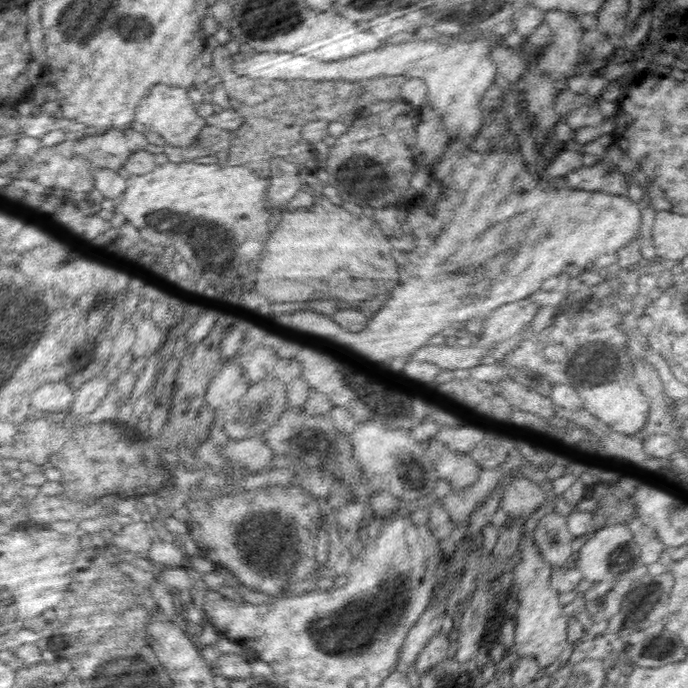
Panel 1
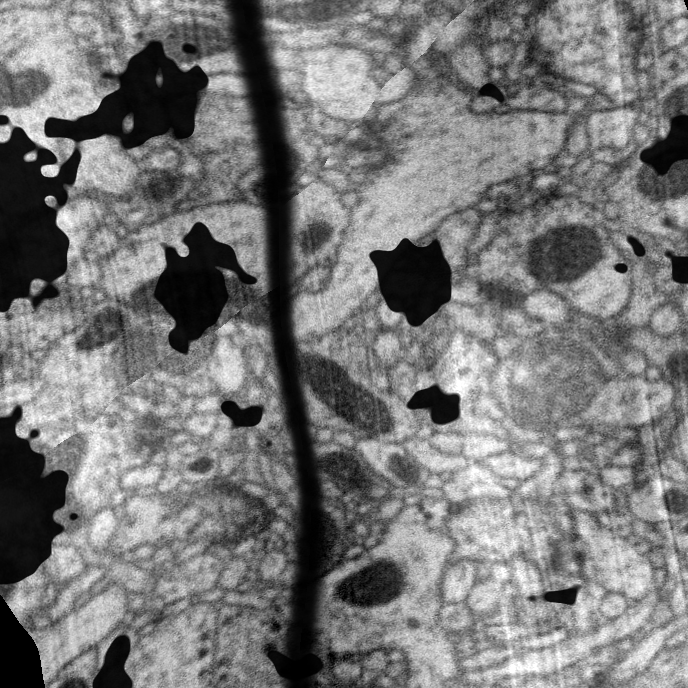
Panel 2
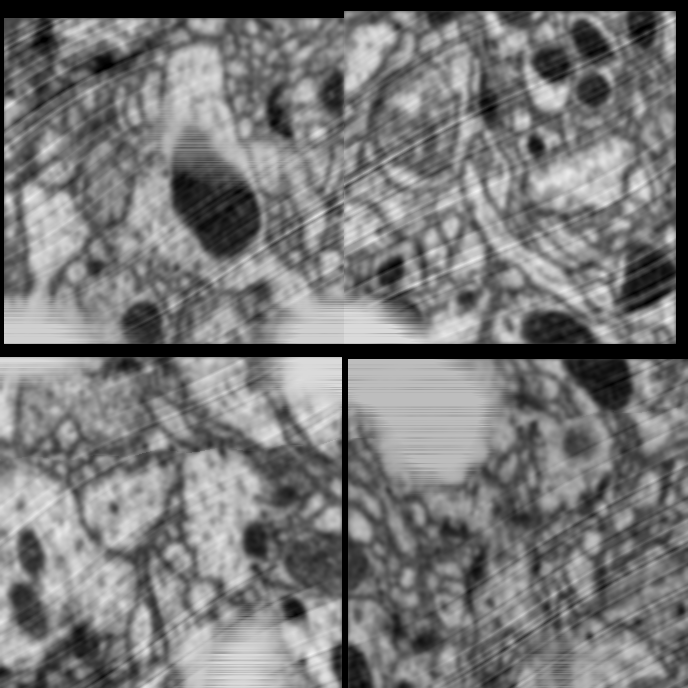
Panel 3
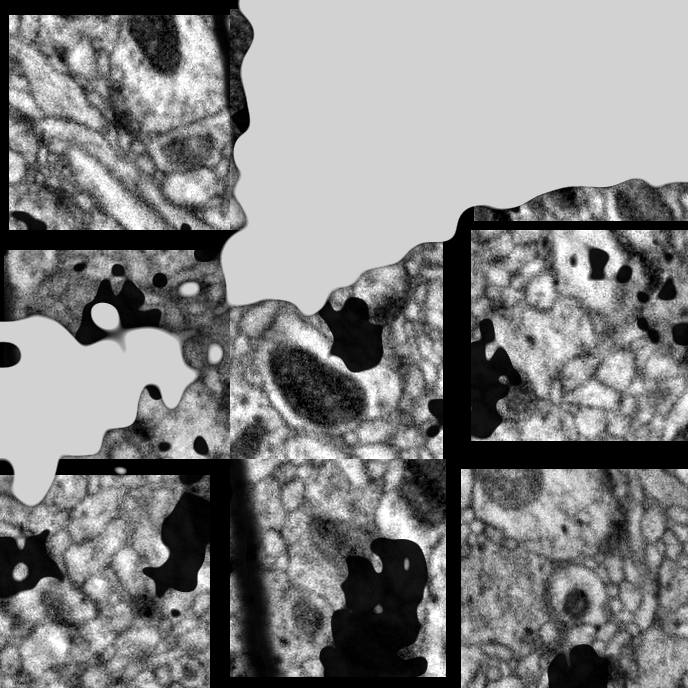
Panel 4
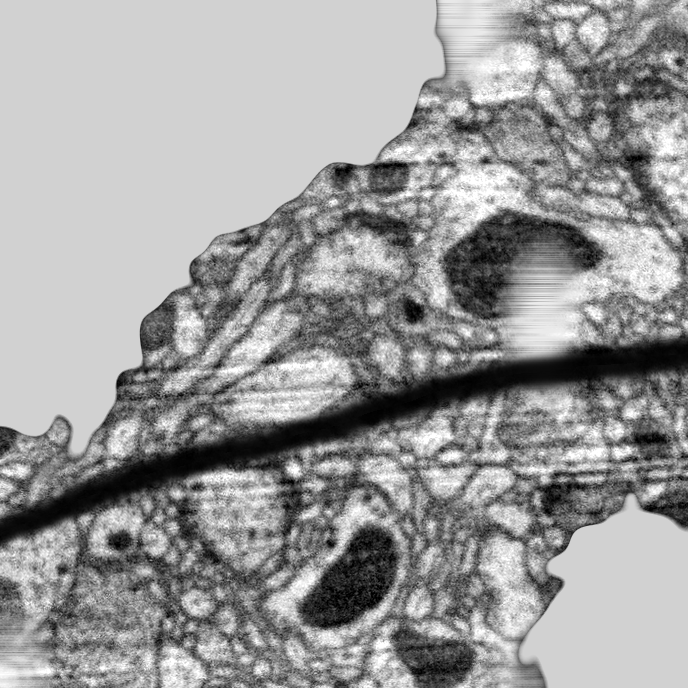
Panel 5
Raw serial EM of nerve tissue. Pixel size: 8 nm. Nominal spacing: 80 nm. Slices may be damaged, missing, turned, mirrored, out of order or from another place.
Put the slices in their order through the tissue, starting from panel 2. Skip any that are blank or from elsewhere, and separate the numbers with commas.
2, 1, 3, 5, 4

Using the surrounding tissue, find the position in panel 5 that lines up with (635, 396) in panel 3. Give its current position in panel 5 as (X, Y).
(306, 631)

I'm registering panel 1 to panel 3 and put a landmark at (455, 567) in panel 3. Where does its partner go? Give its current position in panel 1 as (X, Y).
(136, 402)

